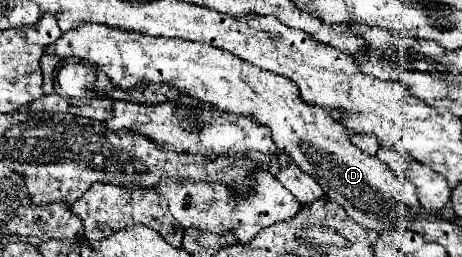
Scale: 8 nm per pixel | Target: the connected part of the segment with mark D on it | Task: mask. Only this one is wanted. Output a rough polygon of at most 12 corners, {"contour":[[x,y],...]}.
{"contour":[[84,24],[46,48],[118,88],[252,114],[362,228],[432,232],[410,180],[284,76],[178,38]]}

